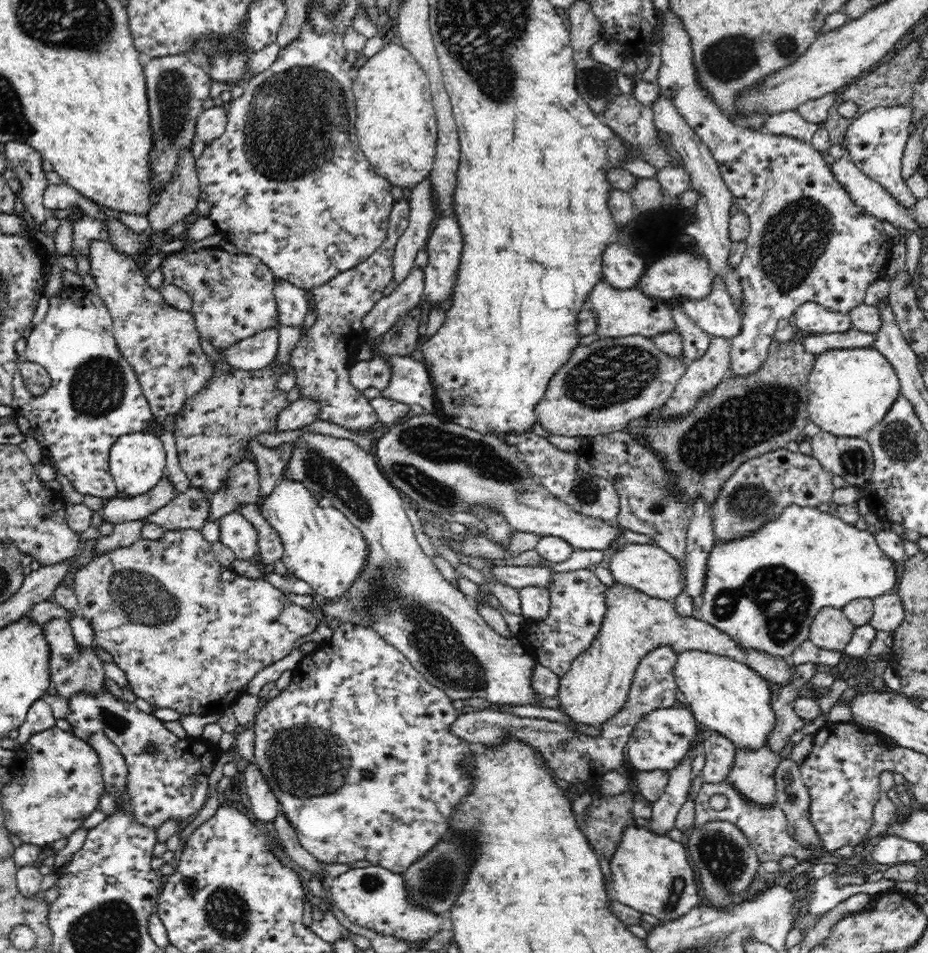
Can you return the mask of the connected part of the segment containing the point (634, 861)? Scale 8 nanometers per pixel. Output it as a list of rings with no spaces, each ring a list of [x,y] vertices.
[[[632,824],[626,828],[619,849],[609,864],[613,899],[640,914],[650,914],[661,921],[672,921],[704,903],[686,847],[668,836],[652,833],[646,825]]]

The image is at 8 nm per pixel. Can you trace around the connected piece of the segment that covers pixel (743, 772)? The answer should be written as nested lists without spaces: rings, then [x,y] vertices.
[[[769,734],[766,744],[758,750],[738,747],[727,780],[754,804],[775,804],[776,785],[773,776],[783,754],[769,747]]]

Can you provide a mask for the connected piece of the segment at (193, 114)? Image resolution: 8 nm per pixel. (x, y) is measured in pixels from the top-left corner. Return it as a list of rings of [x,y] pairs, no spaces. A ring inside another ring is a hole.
[[[184,55],[156,57],[148,62],[143,70],[146,80],[150,131],[152,131],[152,148],[148,150],[150,165],[150,195],[155,204],[166,183],[177,169],[182,151],[190,151],[197,134],[198,115],[206,110],[203,104],[210,100],[210,83],[212,79],[200,66],[192,64]]]

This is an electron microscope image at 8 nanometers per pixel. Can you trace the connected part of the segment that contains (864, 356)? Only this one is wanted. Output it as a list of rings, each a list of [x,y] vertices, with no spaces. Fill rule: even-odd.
[[[870,346],[832,349],[817,355],[807,391],[811,422],[835,436],[864,438],[886,417],[901,388],[888,359]]]

